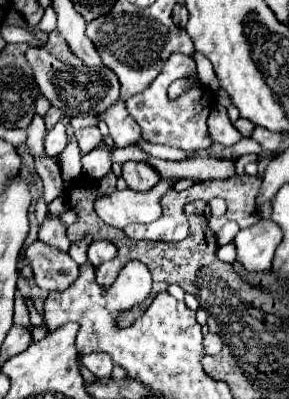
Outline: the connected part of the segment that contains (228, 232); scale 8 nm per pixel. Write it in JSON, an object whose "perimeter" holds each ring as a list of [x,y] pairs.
{"perimeter":[[[227,222],[216,234],[218,245],[223,246],[233,241],[239,230],[237,223]]]}

